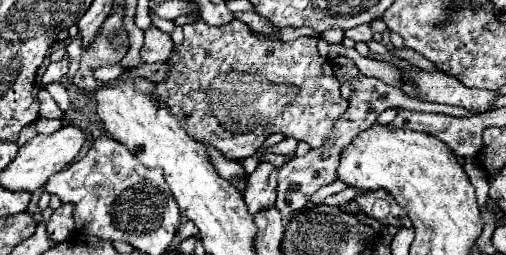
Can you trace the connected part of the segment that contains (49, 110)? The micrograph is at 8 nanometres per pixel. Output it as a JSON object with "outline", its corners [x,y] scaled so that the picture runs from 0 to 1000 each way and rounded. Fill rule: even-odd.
{"outline":[[[79,349],[75,373],[75,396],[79,408],[77,451],[93,467],[117,467],[125,455],[123,435],[113,416],[107,388],[93,361],[91,349]]]}

